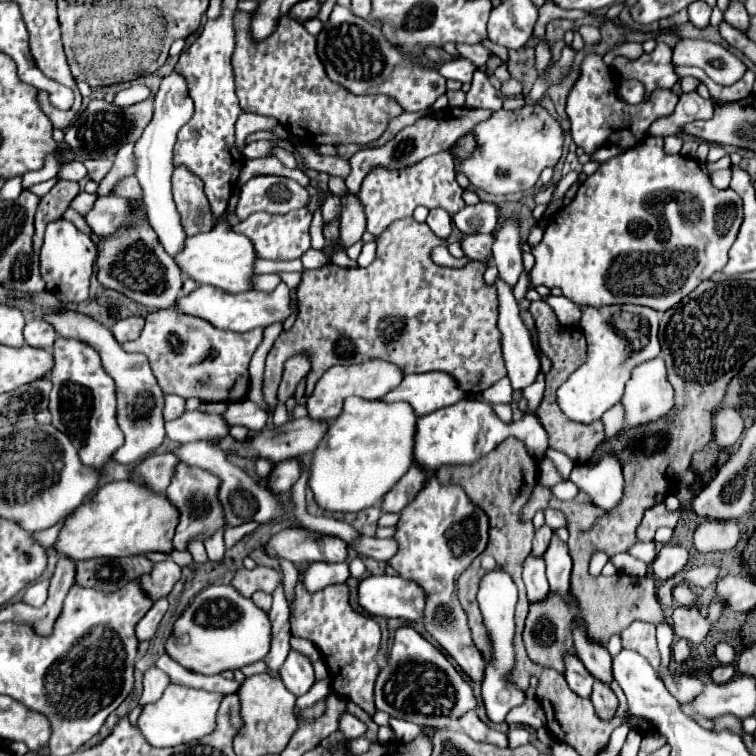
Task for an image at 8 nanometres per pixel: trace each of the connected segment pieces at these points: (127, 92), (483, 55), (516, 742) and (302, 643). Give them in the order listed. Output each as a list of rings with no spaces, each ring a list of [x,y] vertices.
[[[133,84],[115,96],[115,104],[117,106],[131,106],[131,104],[137,104],[137,102],[149,98],[149,96],[151,96],[151,90],[145,84]]]
[[[461,44],[461,46],[457,46],[457,50],[461,52],[463,58],[475,62],[475,66],[483,66],[483,64],[493,56],[493,52],[491,52],[489,48],[485,48],[483,44],[475,44],[475,46]]]
[[[515,726],[515,728],[509,730],[509,746],[511,748],[517,748],[517,746],[527,744],[529,738],[531,738],[531,734],[523,726]]]
[[[291,638],[291,648],[295,650],[295,652],[299,652],[299,654],[303,654],[303,656],[307,656],[311,662],[317,662],[319,658],[321,658],[321,654],[319,654],[319,650],[317,650],[317,646],[313,644],[313,642],[309,642],[309,640],[305,640],[305,638]]]

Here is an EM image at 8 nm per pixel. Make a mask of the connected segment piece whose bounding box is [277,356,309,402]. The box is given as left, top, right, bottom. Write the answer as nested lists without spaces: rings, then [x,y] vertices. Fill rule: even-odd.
[[[295,356],[293,360],[289,360],[285,364],[285,374],[283,374],[283,380],[279,386],[277,400],[287,402],[293,396],[297,384],[307,376],[307,372],[309,372],[309,360],[305,356]]]

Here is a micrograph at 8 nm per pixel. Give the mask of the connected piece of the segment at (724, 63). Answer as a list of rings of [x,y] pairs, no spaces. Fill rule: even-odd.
[[[679,40],[673,50],[673,58],[679,66],[697,66],[705,70],[713,82],[723,86],[737,82],[747,72],[741,58],[721,44],[707,40]]]

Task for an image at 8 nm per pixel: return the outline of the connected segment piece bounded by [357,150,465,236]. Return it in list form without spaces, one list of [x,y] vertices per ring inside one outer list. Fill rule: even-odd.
[[[437,152],[413,166],[391,170],[385,166],[375,166],[363,180],[361,190],[357,194],[365,218],[367,218],[367,232],[373,236],[379,236],[391,222],[397,218],[409,218],[413,216],[413,210],[417,206],[427,206],[427,208],[443,208],[451,216],[457,214],[459,210],[465,208],[465,202],[461,198],[463,188],[455,180],[455,168],[453,168],[453,158],[451,152]]]

